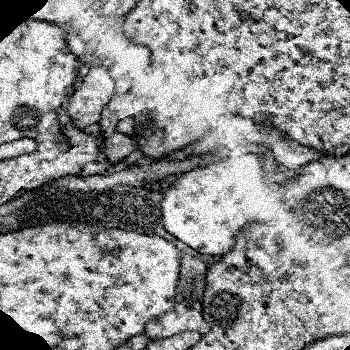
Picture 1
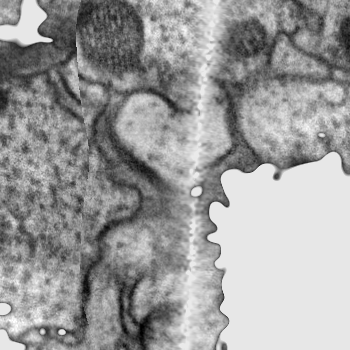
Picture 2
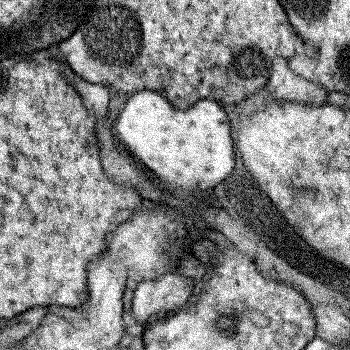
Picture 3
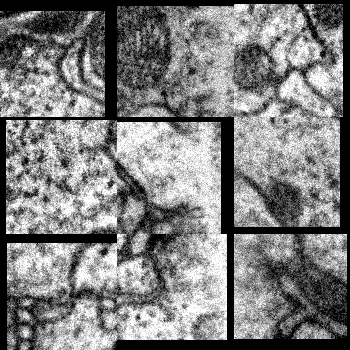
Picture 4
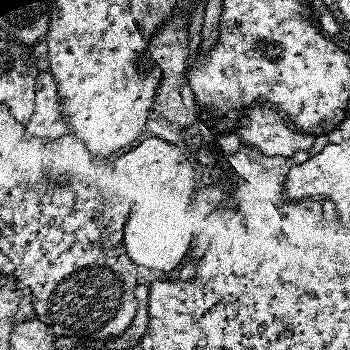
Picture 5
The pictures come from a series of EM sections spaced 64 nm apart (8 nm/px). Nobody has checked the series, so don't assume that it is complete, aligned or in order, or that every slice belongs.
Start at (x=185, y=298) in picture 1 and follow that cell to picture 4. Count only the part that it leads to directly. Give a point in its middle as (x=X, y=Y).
(x=294, y=91)

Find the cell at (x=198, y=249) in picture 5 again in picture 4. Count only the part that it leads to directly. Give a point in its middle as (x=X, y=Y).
(x=117, y=183)

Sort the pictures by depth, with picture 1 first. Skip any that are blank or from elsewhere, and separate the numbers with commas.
1, 3, 2, 5, 4

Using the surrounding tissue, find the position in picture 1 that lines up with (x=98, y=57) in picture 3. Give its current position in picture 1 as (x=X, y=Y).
(x=321, y=185)

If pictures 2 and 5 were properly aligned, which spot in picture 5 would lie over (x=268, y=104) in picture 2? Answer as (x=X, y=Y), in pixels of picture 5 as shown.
(x=98, y=119)

